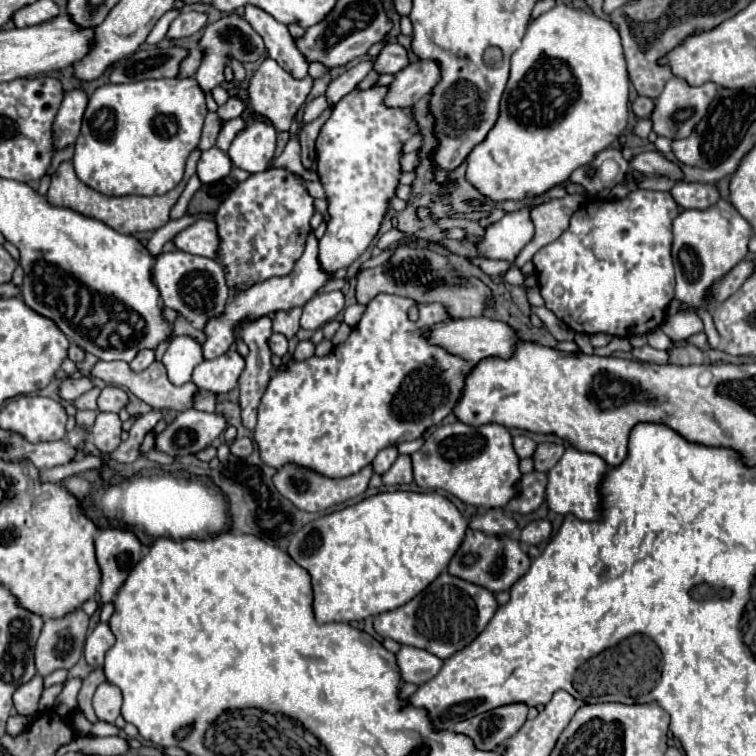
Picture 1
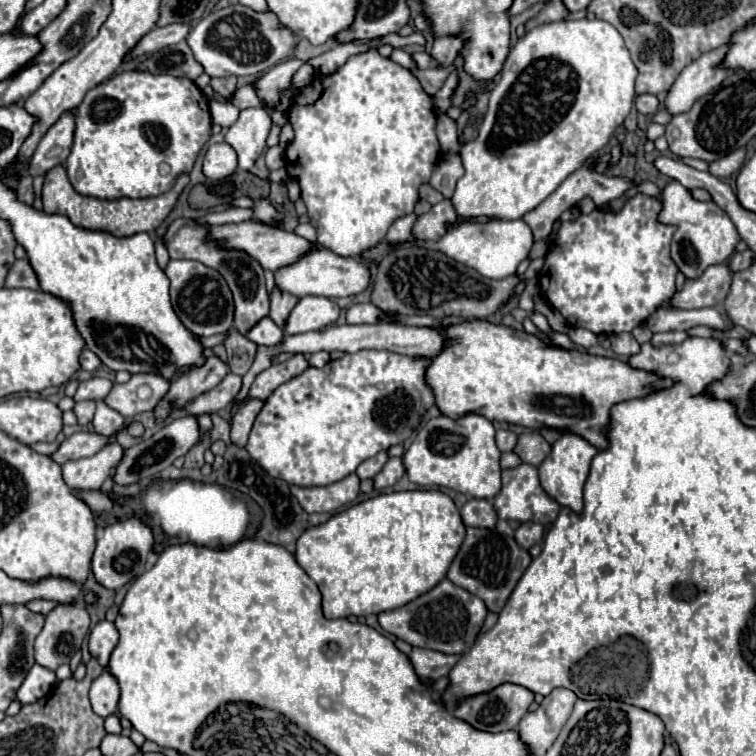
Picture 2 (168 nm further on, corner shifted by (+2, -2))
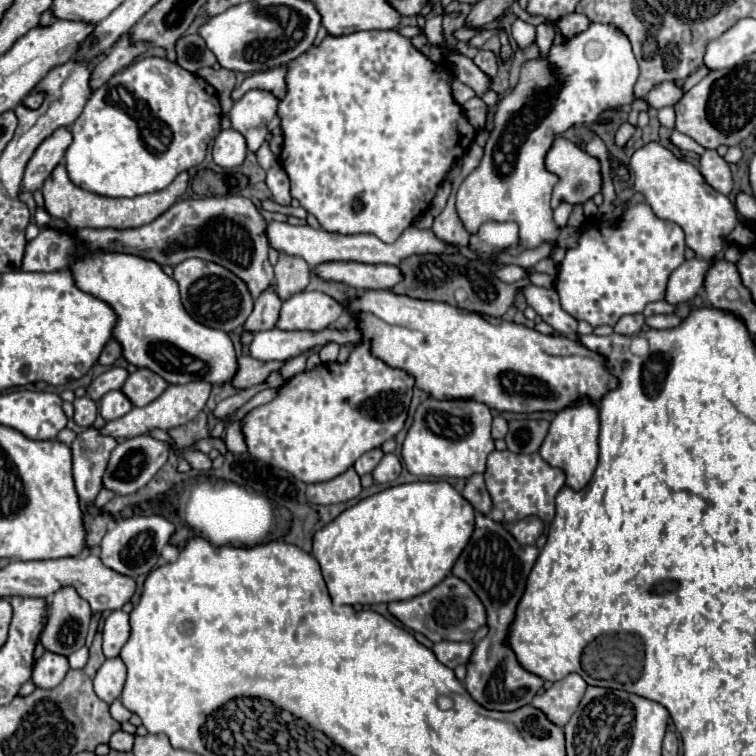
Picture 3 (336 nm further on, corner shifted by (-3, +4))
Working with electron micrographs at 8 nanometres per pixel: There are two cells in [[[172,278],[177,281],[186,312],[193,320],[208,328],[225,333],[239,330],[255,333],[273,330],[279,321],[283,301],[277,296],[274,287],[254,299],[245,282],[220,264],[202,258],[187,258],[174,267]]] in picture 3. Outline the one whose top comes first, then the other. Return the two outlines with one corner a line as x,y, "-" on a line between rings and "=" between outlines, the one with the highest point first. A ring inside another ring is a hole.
195,257
187,258
174,267
172,278
177,281
180,299
186,312
193,320
208,328
225,333
239,331
254,308
254,298
245,282
215,262
=
269,288
254,299
254,308
251,315
242,324
241,331
261,332
273,330
279,321
283,301
277,296
275,288

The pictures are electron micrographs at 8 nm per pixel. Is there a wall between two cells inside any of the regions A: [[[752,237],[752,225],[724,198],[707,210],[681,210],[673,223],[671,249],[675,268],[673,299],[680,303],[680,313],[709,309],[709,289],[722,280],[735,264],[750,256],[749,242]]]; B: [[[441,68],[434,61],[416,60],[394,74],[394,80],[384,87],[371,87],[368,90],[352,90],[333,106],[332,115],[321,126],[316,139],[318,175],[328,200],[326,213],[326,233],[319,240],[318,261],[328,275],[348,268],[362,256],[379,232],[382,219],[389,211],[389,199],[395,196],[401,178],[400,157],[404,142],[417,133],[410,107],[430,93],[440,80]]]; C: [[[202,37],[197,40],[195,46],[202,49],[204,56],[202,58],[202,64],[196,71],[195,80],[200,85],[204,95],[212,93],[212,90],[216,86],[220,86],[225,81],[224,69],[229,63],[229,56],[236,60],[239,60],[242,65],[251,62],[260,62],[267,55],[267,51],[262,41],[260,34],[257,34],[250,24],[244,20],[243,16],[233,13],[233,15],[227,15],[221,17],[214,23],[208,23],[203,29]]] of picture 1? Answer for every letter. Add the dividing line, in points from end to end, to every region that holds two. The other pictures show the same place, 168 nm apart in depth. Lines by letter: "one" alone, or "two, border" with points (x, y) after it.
A: one
B: two, border (387, 87), (383, 102), (388, 107), (409, 108)
C: one

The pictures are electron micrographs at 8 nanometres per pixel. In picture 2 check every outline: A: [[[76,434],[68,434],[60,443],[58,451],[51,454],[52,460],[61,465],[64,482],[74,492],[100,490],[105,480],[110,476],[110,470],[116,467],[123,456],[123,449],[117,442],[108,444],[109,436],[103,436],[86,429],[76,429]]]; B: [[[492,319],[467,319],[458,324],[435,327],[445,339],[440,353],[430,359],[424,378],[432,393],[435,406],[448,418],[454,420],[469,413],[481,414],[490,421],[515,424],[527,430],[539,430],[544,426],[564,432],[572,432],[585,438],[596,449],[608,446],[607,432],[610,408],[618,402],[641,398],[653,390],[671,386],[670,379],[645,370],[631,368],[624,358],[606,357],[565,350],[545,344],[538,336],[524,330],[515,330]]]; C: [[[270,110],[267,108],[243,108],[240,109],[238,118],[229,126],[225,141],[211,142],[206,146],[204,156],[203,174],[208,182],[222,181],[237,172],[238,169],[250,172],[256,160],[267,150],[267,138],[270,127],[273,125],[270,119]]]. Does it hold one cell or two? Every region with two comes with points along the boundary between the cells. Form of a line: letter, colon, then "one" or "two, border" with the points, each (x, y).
A: two, border (107, 445), (104, 445), (92, 455), (68, 459), (61, 465)
B: one
C: two, border (224, 141), (234, 150), (238, 168)

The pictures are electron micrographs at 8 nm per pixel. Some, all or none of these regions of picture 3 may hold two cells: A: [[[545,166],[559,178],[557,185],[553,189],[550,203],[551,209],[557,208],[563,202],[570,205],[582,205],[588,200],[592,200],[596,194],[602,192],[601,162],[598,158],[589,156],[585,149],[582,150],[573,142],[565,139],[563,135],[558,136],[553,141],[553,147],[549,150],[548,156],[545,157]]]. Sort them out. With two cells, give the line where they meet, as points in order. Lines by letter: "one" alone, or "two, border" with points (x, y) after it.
A: one

